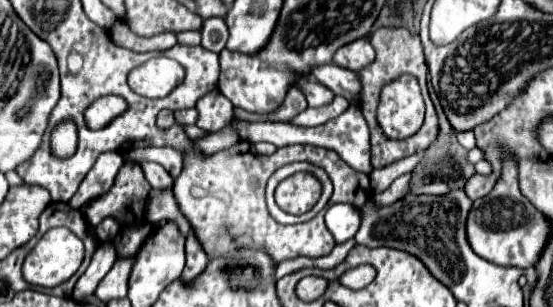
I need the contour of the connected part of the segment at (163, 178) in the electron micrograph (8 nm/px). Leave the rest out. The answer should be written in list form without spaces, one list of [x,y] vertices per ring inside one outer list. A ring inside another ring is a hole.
[[[142,163],[142,169],[144,169],[144,175],[148,179],[148,183],[152,185],[152,189],[172,189],[172,183],[174,179],[170,177],[170,173],[158,165],[158,163]]]

